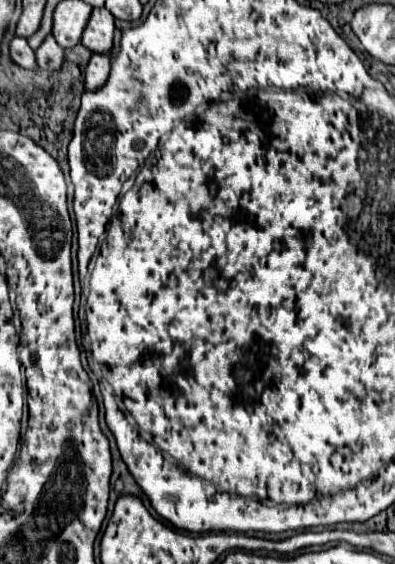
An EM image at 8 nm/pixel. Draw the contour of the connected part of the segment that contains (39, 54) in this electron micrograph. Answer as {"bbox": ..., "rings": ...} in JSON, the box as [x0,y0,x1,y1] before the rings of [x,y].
{"bbox":[34,35,64,71],"rings":[[[48,35],[34,53],[36,53],[36,63],[40,69],[54,71],[54,69],[60,69],[62,61],[64,61],[64,49],[56,43],[56,39],[52,35]]]}

